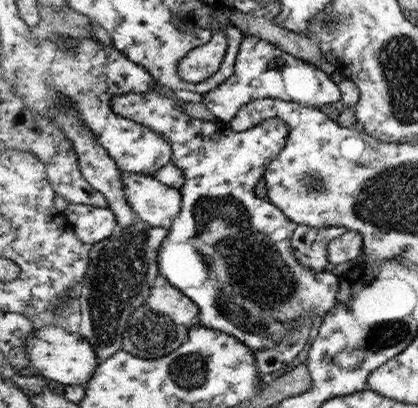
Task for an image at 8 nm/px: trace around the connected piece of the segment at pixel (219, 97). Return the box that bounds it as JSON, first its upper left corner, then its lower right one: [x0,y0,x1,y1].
[202,36,340,123]

